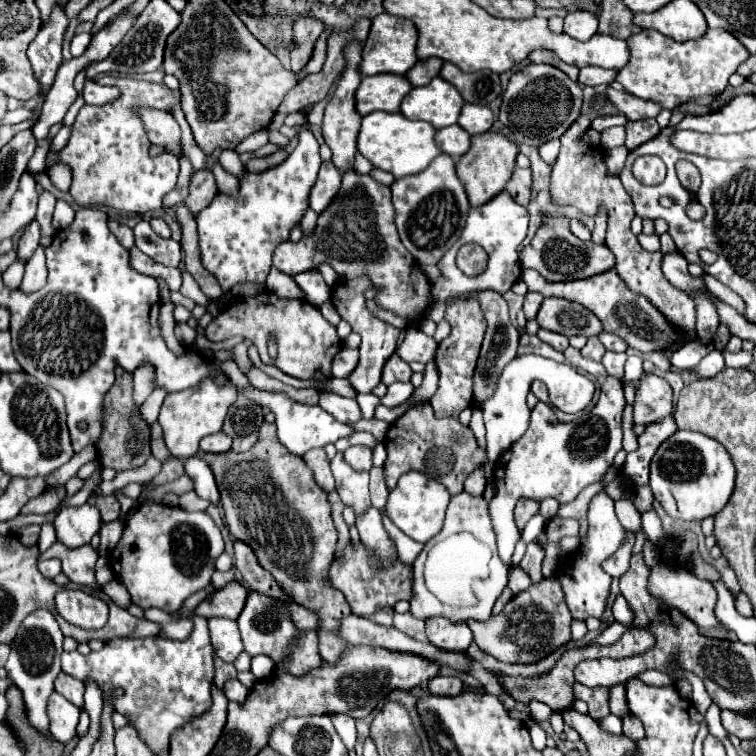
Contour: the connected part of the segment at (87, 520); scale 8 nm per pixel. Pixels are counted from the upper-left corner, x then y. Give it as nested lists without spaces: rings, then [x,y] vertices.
[[[79,506],[79,508],[63,508],[53,520],[57,540],[67,548],[81,548],[89,544],[91,538],[99,532],[101,518],[95,506]]]

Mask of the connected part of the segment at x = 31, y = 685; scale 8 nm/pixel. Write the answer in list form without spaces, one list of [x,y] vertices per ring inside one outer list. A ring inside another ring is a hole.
[[[35,610],[23,620],[15,640],[11,642],[11,654],[9,654],[9,660],[5,664],[9,678],[23,692],[29,722],[45,734],[49,734],[49,730],[47,730],[49,720],[45,714],[45,706],[47,706],[47,698],[53,692],[53,682],[55,682],[57,674],[61,672],[61,666],[59,666],[59,658],[63,654],[61,644],[63,644],[63,634],[61,634],[59,624],[53,618],[53,614],[47,610]]]

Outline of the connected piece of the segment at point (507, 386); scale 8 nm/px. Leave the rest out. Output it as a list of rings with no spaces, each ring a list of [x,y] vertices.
[[[525,354],[525,356],[517,356],[515,360],[511,360],[501,376],[497,378],[497,386],[491,394],[489,400],[485,400],[485,404],[481,406],[483,410],[483,418],[485,418],[485,428],[487,428],[487,460],[489,462],[497,462],[503,452],[507,452],[511,448],[511,444],[515,440],[519,440],[519,436],[523,436],[523,432],[529,428],[529,408],[527,408],[527,394],[531,388],[533,380],[541,380],[547,388],[549,388],[549,398],[551,404],[555,408],[559,408],[561,412],[581,412],[593,396],[593,382],[577,372],[575,368],[567,366],[567,364],[557,364],[549,358],[543,356],[535,356],[535,354]]]

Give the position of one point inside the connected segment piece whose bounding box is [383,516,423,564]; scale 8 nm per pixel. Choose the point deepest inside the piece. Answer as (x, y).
(408, 549)

